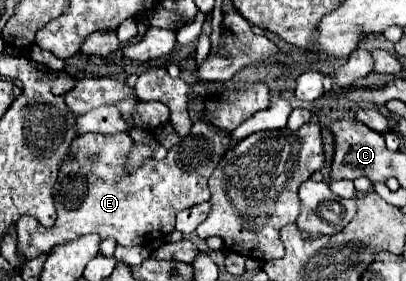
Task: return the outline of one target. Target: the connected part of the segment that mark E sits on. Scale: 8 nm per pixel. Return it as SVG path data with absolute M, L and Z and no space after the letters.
M192 118L192 128L190 134L180 140L180 144L174 144L166 158L156 162L146 160L140 168L128 172L128 152L134 148L134 140L130 138L128 132L118 132L118 134L82 134L70 144L70 156L66 156L60 162L60 172L58 180L54 184L52 196L54 196L54 206L56 206L56 224L52 228L40 226L40 222L32 216L22 216L18 220L18 248L24 252L26 260L40 256L42 252L50 252L54 246L70 242L82 234L88 232L98 232L102 238L114 236L118 244L122 246L148 246L150 242L158 238L166 238L174 230L176 222L176 212L190 208L194 204L206 202L210 198L208 192L208 178L222 160L222 156L232 148L232 138L230 132L222 132L214 128L212 124L204 122L202 118Z

